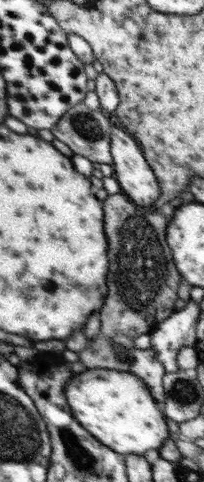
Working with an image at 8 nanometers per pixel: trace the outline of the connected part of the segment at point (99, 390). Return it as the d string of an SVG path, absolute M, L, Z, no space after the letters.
M87 369L69 381L69 395L65 389L65 399L70 409L73 407L71 411L80 425L85 425L97 441L105 441L105 446L117 453L141 455L147 449L157 449L167 437L163 415L159 417L147 387L141 383L141 378L137 379L136 374Z

